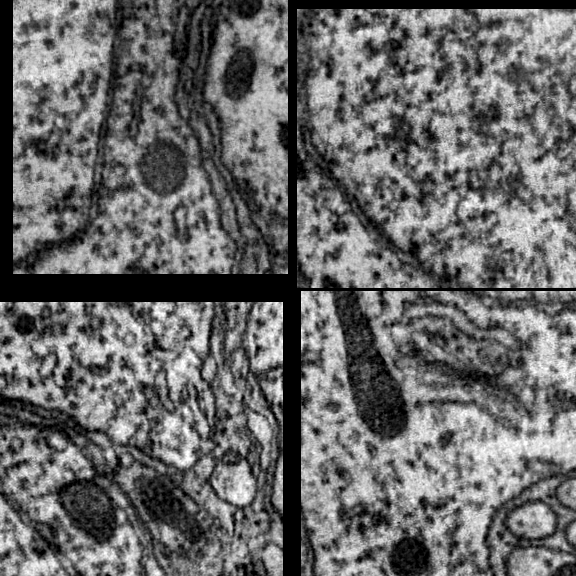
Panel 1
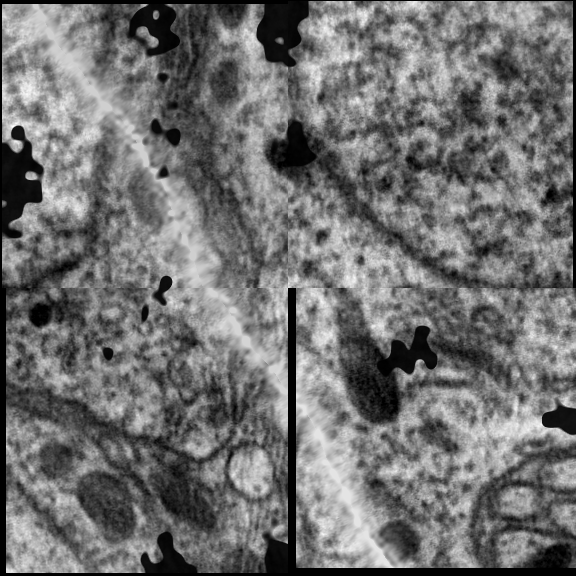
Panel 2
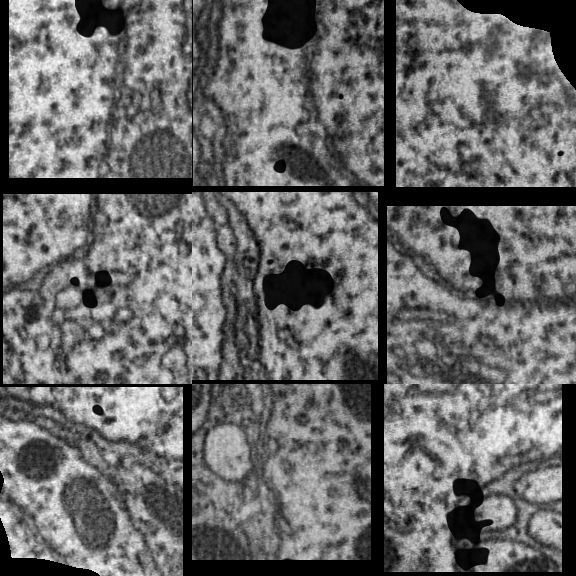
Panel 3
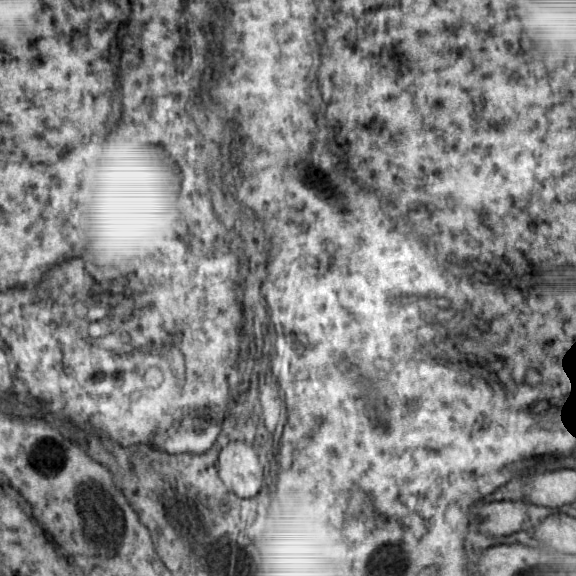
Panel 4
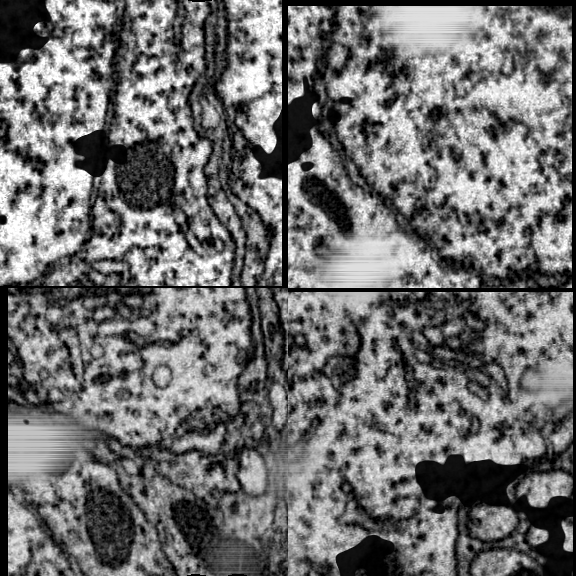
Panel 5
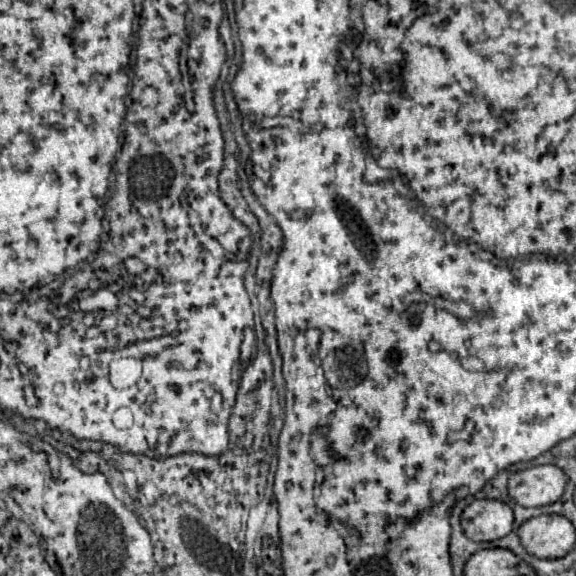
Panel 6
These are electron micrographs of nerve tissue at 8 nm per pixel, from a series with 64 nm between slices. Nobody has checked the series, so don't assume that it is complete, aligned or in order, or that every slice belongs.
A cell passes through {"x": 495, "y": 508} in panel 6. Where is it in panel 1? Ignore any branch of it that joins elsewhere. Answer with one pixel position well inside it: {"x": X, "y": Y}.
{"x": 536, "y": 521}

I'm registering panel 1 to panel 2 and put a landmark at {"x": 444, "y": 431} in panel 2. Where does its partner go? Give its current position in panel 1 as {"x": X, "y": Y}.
{"x": 454, "y": 449}

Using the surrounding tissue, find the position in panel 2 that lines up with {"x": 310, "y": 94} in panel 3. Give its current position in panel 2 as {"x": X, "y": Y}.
{"x": 301, "y": 93}

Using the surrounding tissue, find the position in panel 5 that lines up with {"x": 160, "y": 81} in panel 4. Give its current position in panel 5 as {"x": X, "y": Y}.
{"x": 154, "y": 78}

